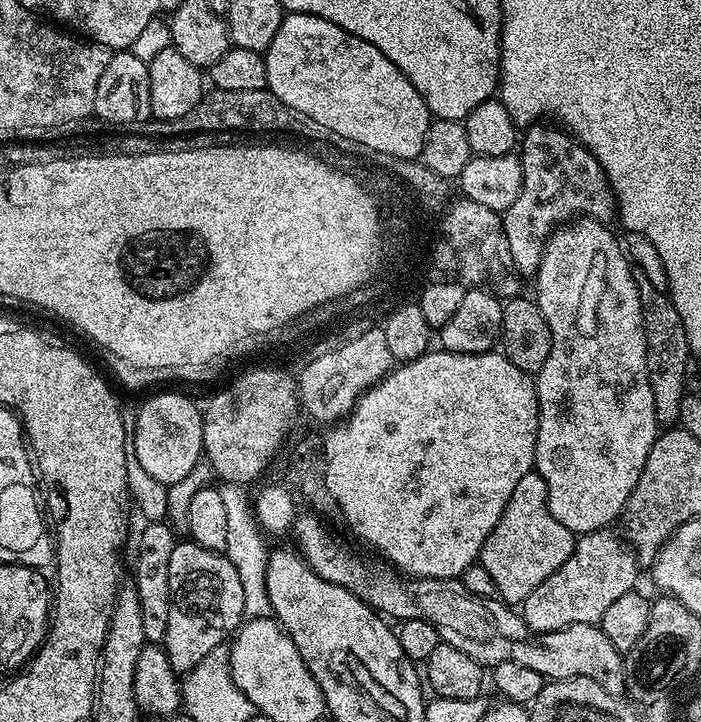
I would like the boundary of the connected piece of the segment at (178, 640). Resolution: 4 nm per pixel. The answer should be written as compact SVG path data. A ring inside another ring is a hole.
M178 542L174 546L174 554L170 554L170 618L166 618L166 634L162 641L164 652L170 658L170 666L178 674L187 674L194 666L198 666L198 662L202 662L202 658L206 658L206 654L210 654L210 650L214 650L220 644L225 643L239 629L242 621L245 619L243 606L243 592L241 579L238 571L235 570L234 563L230 562L224 552L215 552L201 544L193 544L191 542Z

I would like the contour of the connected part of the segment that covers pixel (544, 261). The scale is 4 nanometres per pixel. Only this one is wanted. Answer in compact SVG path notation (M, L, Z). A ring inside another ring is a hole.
M577 218L567 224L561 224L548 239L544 247L540 267L534 275L536 305L542 310L546 322L550 326L552 345L550 356L542 366L540 372L535 373L536 393L538 394L538 434L536 435L536 463L534 470L546 482L548 491L548 505L550 514L562 522L574 534L598 532L609 527L612 519L619 517L624 511L626 502L638 486L638 478L642 474L642 466L646 466L646 458L650 454L650 446L654 446L658 435L656 411L654 410L654 390L650 390L648 377L648 347L644 333L644 319L642 318L642 302L638 294L638 286L634 282L632 273L633 265L630 263L625 249L616 241L616 236L611 232L607 223L587 218Z

